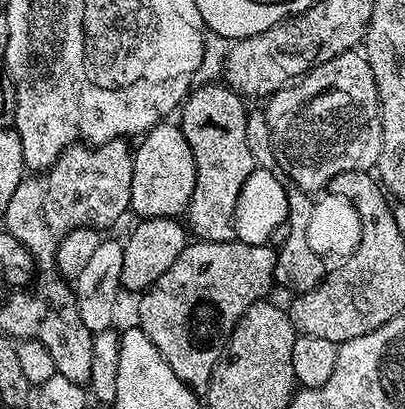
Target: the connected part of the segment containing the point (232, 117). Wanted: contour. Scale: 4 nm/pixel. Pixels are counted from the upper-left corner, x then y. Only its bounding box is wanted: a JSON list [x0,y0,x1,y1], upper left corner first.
[181,87,257,241]

